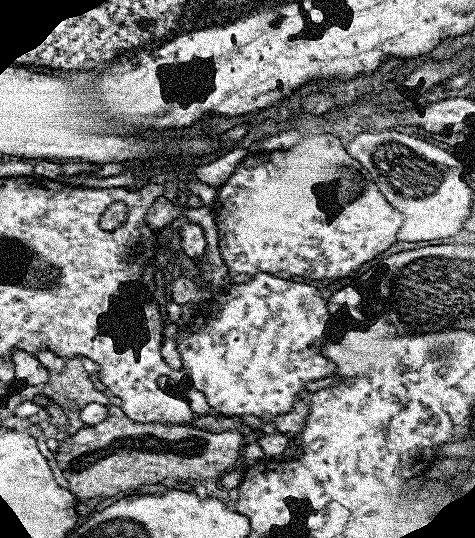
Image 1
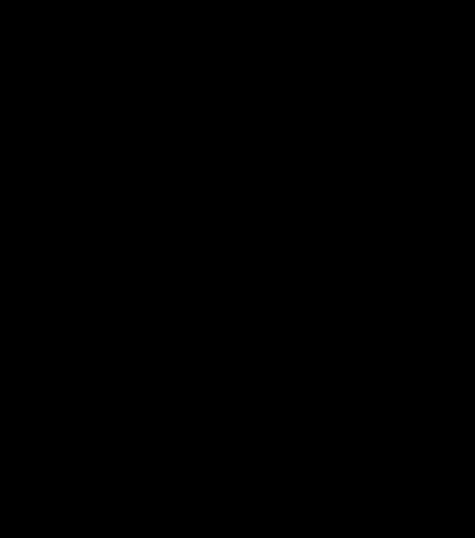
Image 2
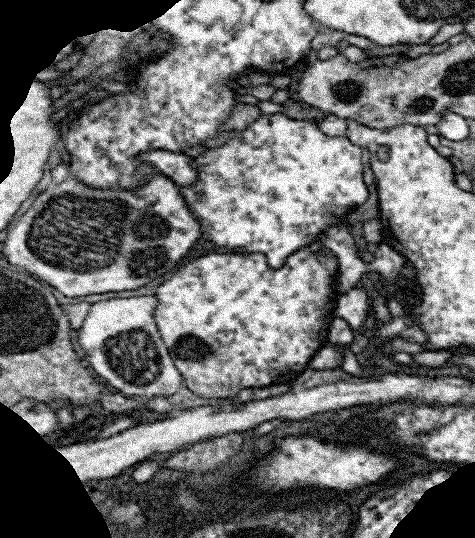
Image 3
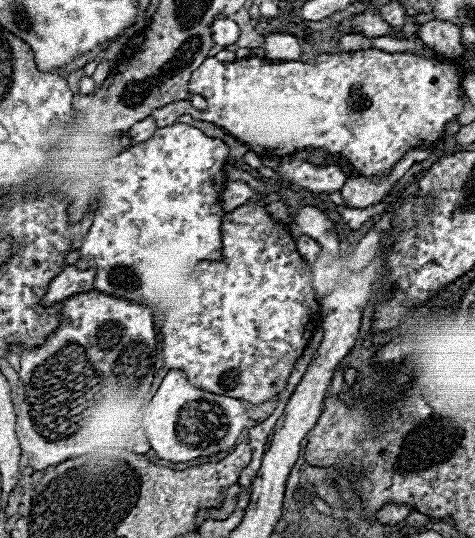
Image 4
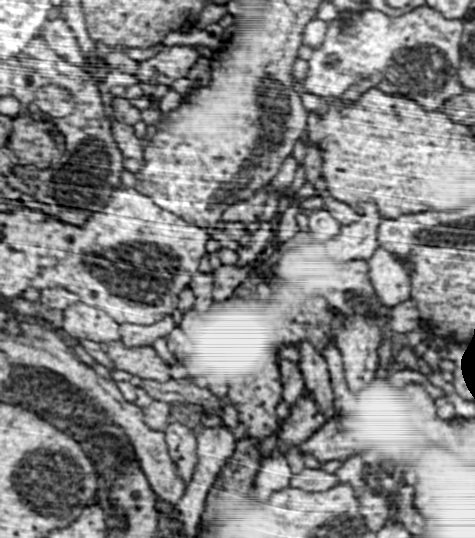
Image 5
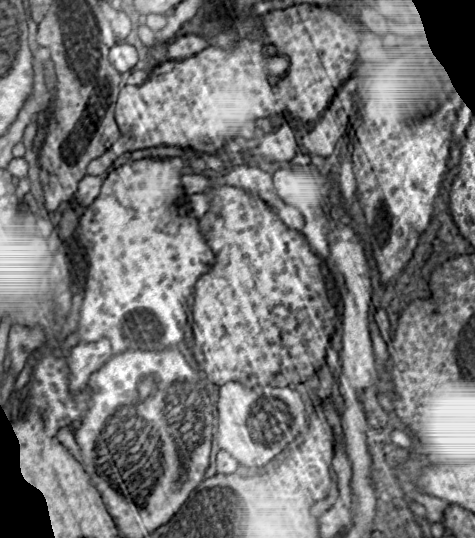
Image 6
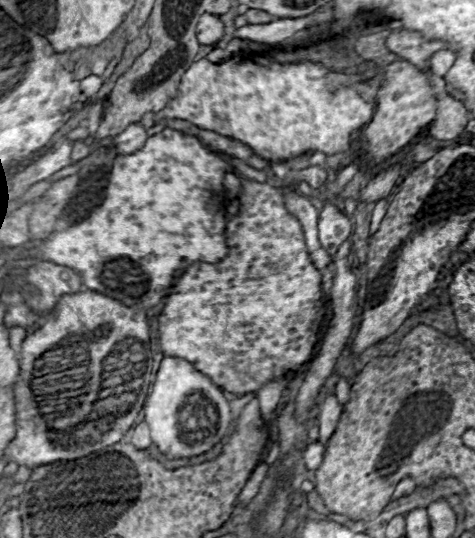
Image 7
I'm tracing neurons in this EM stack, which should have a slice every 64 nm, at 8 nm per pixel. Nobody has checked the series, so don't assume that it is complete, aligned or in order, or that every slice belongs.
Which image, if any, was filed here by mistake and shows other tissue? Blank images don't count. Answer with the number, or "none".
5

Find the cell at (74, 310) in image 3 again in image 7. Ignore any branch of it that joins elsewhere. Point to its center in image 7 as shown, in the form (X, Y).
(142, 439)

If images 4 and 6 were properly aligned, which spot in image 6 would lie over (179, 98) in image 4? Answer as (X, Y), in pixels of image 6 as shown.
(112, 139)

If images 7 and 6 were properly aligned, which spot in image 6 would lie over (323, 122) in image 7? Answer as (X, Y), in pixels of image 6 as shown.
(243, 87)

